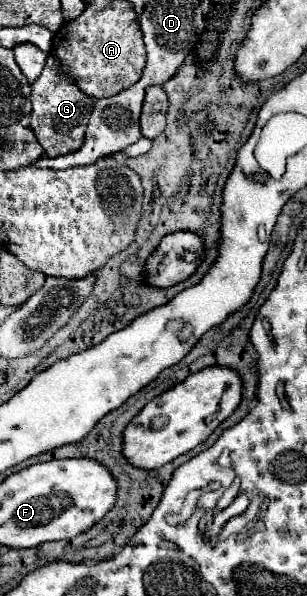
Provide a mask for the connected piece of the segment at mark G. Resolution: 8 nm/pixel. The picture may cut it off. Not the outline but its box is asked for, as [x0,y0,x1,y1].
[30,55,94,157]

